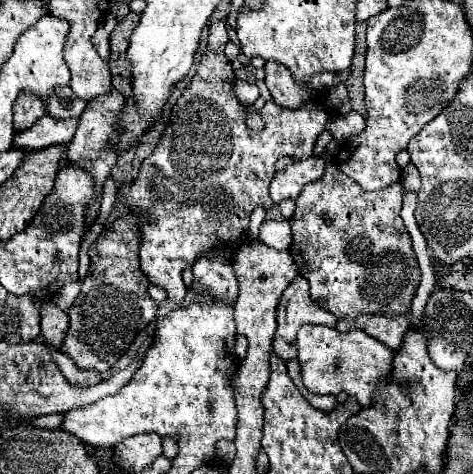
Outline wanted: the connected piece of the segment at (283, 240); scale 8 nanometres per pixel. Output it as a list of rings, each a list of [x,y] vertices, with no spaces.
[[[265,221],[259,229],[259,241],[277,251],[289,251],[293,241],[289,221]]]

